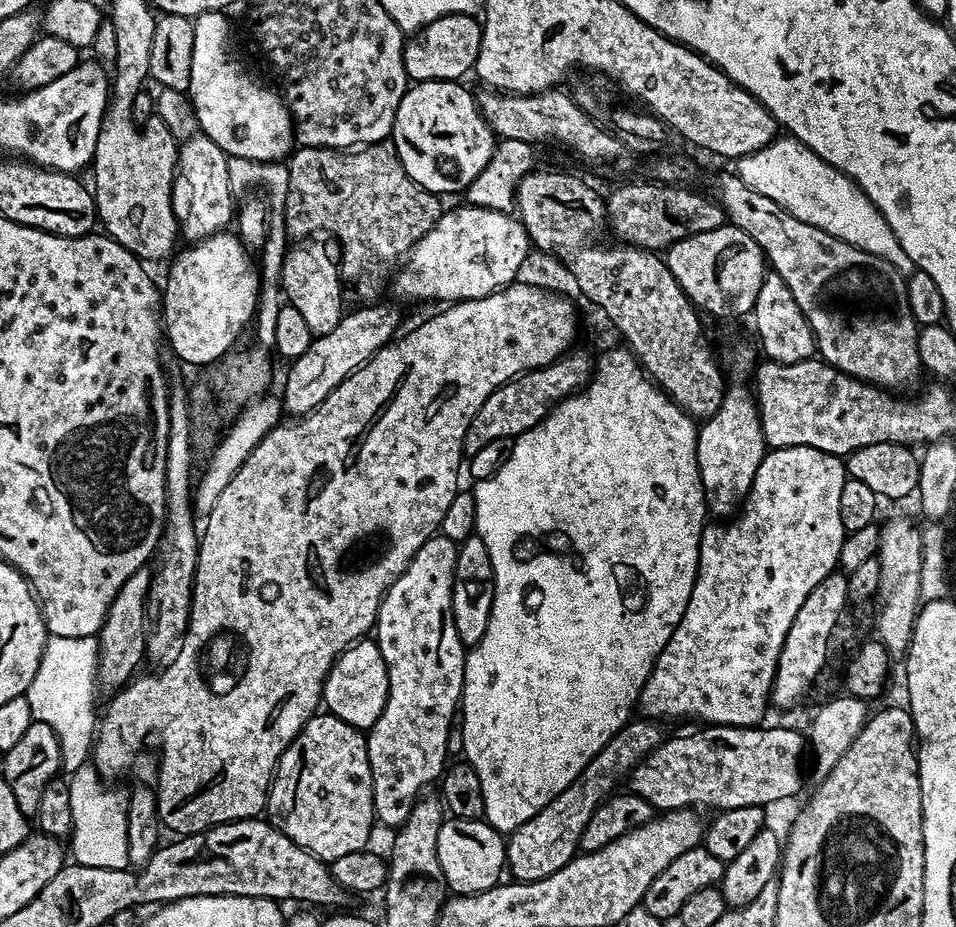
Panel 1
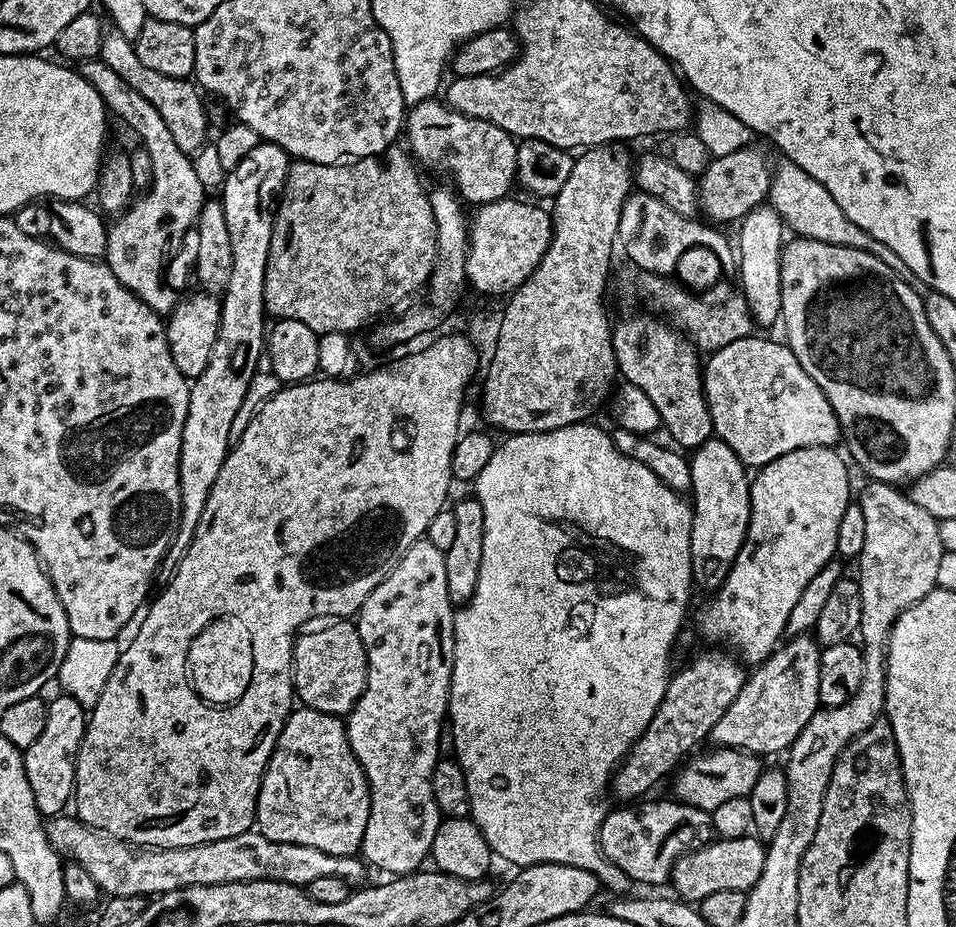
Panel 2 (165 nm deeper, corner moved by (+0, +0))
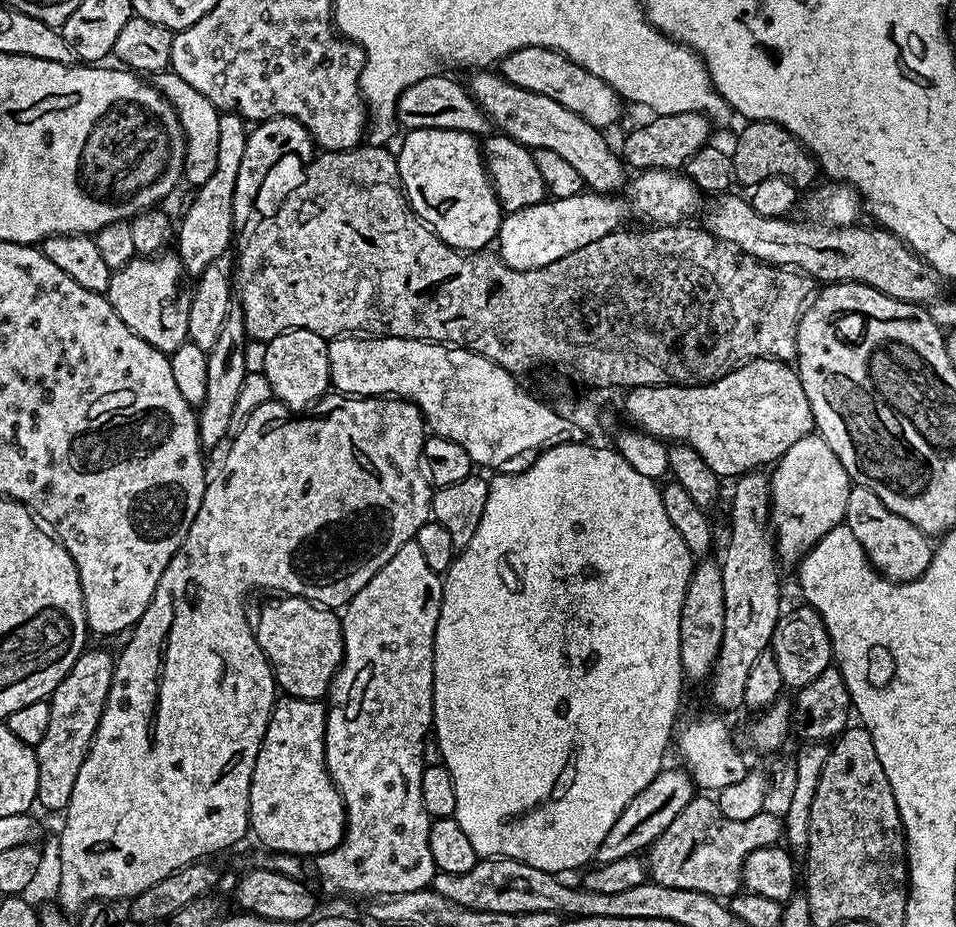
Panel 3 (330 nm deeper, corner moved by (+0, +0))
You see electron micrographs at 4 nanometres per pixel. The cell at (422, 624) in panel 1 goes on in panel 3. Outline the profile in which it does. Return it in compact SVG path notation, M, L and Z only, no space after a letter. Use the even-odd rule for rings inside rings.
M416 539L406 542L354 594L354 598L349 604L345 604L342 609L342 623L344 625L344 660L340 663L340 668L336 672L336 677L332 679L331 689L326 697L326 707L328 717L326 718L326 734L324 735L324 749L326 750L326 766L334 786L340 791L340 796L344 799L344 813L348 823L344 826L344 837L342 842L332 852L324 852L321 856L315 857L316 872L320 875L320 880L324 883L324 888L328 892L345 892L346 895L364 896L363 898L375 898L377 896L397 896L398 894L410 894L410 890L422 890L431 885L432 879L436 877L437 866L434 858L430 854L430 819L426 806L423 805L422 796L422 776L426 767L424 760L424 739L429 739L432 728L432 691L434 690L434 634L438 626L438 618L442 610L442 590L444 582L441 573L430 570L426 558L422 555L422 550L418 546Z

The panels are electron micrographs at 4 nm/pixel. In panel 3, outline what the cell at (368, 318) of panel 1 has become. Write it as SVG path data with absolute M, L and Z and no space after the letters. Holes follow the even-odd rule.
M413 128L396 156L400 181L404 183L404 195L417 216L436 233L436 237L452 248L465 254L487 249L488 244L500 235L502 209L500 199L492 188L492 180L488 177L488 166L484 159L482 144L469 132L458 130L438 130L437 128Z

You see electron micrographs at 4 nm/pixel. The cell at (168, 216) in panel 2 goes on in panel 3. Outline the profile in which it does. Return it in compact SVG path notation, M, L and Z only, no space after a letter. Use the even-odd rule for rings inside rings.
M157 254L151 258L137 258L126 266L115 269L106 293L110 306L130 326L142 342L150 342L159 352L171 354L178 346L189 343L189 297L180 289L182 265L179 255Z

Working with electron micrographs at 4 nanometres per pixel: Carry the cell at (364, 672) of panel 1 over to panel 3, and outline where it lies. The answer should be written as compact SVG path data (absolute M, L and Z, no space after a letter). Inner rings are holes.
M284 596L277 604L268 604L254 620L256 641L272 665L272 675L281 693L324 700L332 679L344 660L344 625L331 608L305 600L302 596Z

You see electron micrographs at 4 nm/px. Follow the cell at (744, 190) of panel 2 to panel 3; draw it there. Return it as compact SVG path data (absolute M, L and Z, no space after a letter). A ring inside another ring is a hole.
M753 120L743 125L736 149L731 149L732 175L735 183L755 186L766 178L785 176L797 190L808 190L817 183L818 165L816 157L805 148L797 136L769 120Z

